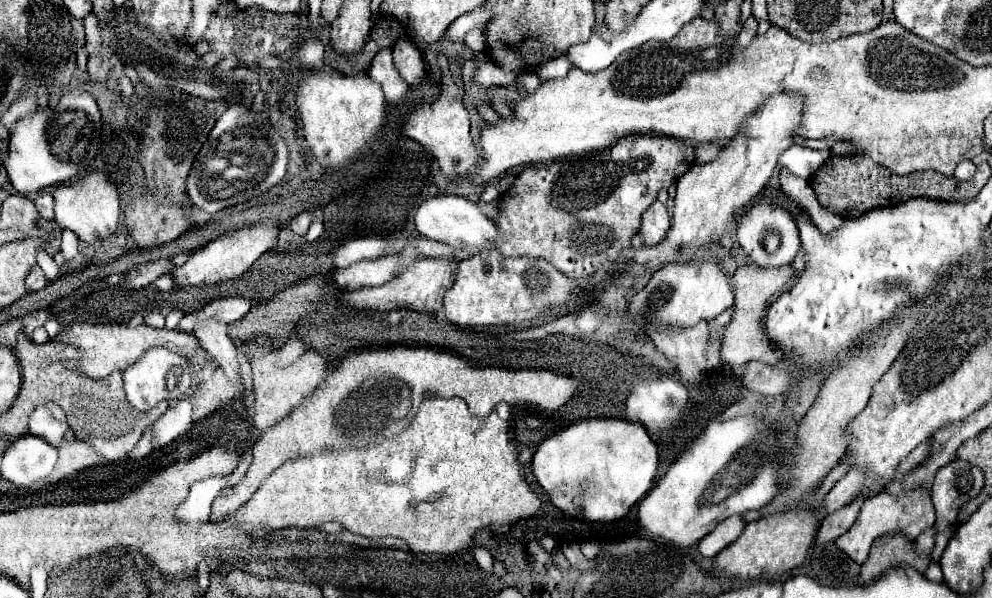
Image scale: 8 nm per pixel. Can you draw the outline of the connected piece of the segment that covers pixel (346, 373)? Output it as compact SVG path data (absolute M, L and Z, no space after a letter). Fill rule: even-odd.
M397 346L397 348L387 348L387 350L367 350L361 354L351 354L347 356L341 366L337 368L337 372L333 372L333 376L329 376L329 380L325 380L325 384L321 384L321 388L317 388L317 392L313 396L309 396L309 400L305 400L305 404L301 404L301 408L297 408L297 412L291 412L285 420L281 420L281 424L275 424L273 428L265 428L261 432L261 436L257 438L257 418L255 418L255 394L253 394L253 378L245 380L245 410L247 410L247 422L251 426L251 436L249 440L253 440L255 448L253 448L253 462L247 470L247 474L239 480L237 486L231 486L227 490L223 490L212 504L211 519L214 522L226 520L227 517L233 516L239 509L241 504L245 504L253 492L261 486L261 482L275 470L279 468L283 462L287 460L295 460L325 448L349 448L349 446L369 446L373 442L383 442L395 434L399 434L401 430L405 430L409 426L409 422L413 420L413 416L417 414L417 408L421 404L421 400L429 398L429 396L445 396L445 398L453 398L459 396L467 402L469 410L473 416L477 418L485 418L489 416L489 412L499 404L499 400L505 400L507 404L535 404L541 410L557 410L561 408L577 390L579 380L571 378L571 376L563 376L563 374L555 374L551 370L505 370L505 368L497 368L497 366L485 366L485 368L473 368L467 366L467 362L459 356L453 356L451 352L439 352L435 348L409 348L409 346ZM343 440L363 440L363 444L343 444Z

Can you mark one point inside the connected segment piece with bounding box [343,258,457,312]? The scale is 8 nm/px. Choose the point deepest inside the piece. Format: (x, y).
(421, 287)

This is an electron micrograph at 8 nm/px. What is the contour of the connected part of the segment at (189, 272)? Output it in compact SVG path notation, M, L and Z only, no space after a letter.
M263 220L257 226L249 226L249 228L241 228L237 232L229 232L225 236L215 238L213 242L209 242L205 248L197 250L191 254L191 258L173 270L173 282L177 288L187 288L187 286L201 286L201 284L217 284L223 280L231 280L237 276L243 276L249 266L267 250L273 248L273 244L277 242L277 232L279 232L279 224L273 220Z

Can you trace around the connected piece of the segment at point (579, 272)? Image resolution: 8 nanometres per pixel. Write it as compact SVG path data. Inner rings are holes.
M631 134L621 138L613 148L609 150L601 150L601 152L591 152L579 158L571 158L571 160L561 160L561 162L547 162L547 164L535 164L535 166L527 166L515 180L515 184L509 188L507 194L503 194L503 204L499 208L499 216L497 216L497 224L505 236L505 242L497 244L497 248L501 250L503 256L537 256L537 258L545 258L551 264L555 264L565 276L573 278L575 282L583 284L583 280L587 280L589 276L595 274L595 270L617 258L617 254L621 252L621 248L629 248L631 246L631 236L639 232L639 224L641 224L641 214L655 202L659 190L667 190L673 182L677 182L691 166L695 160L695 148L687 146L685 142L677 142L675 138L661 138L661 136L647 136L647 134Z

